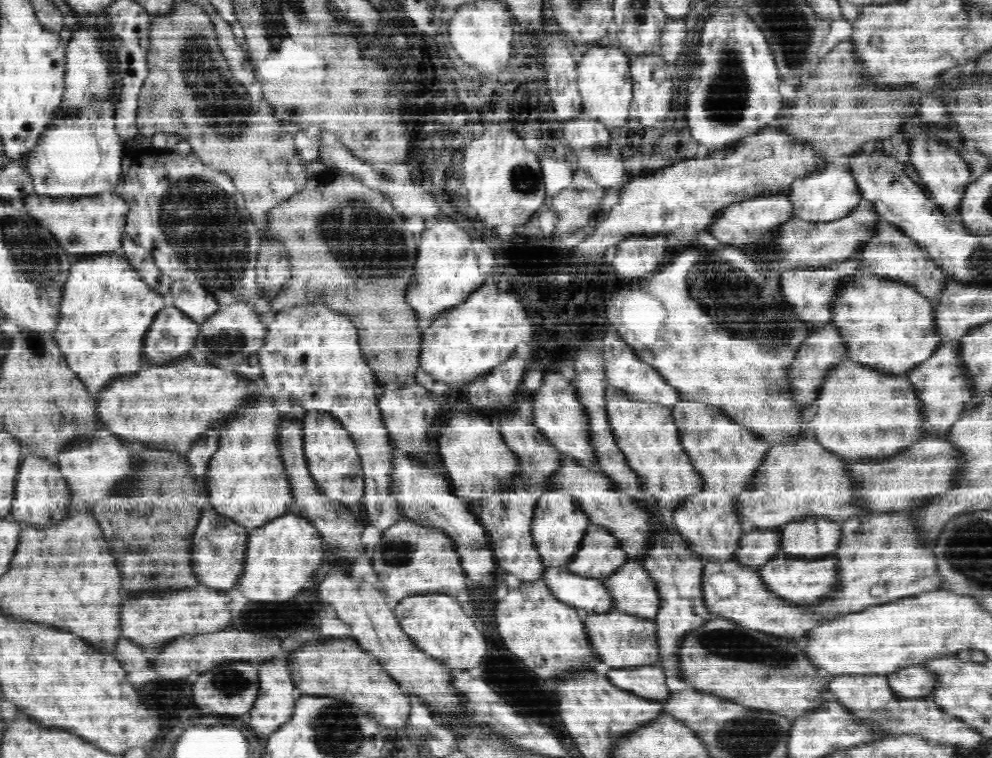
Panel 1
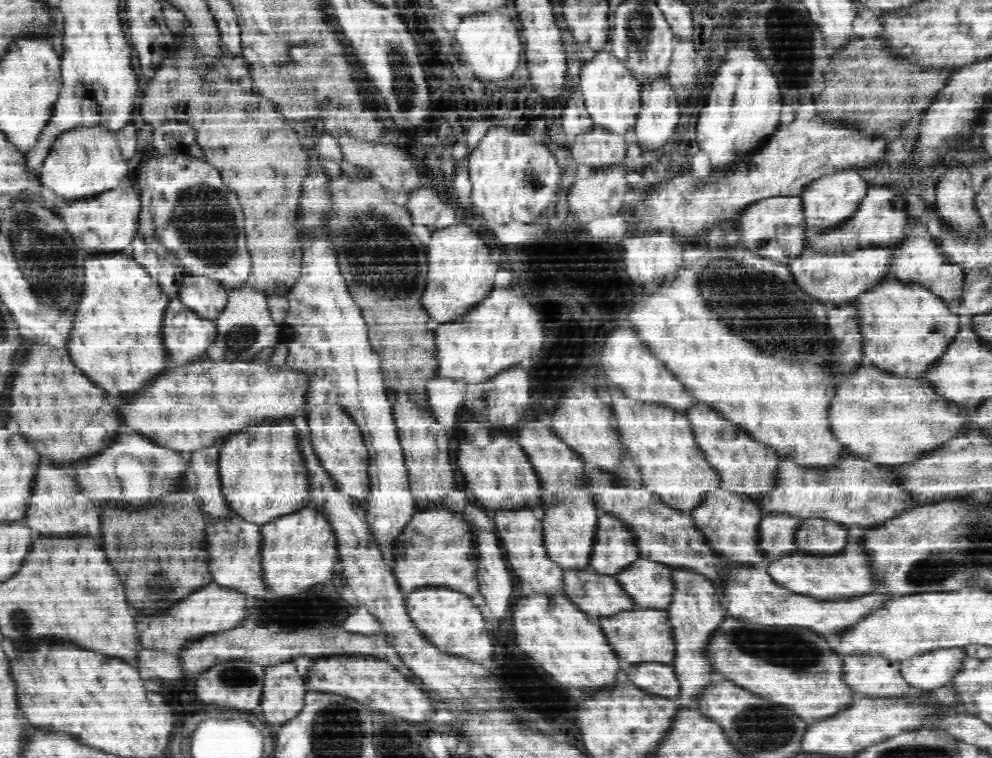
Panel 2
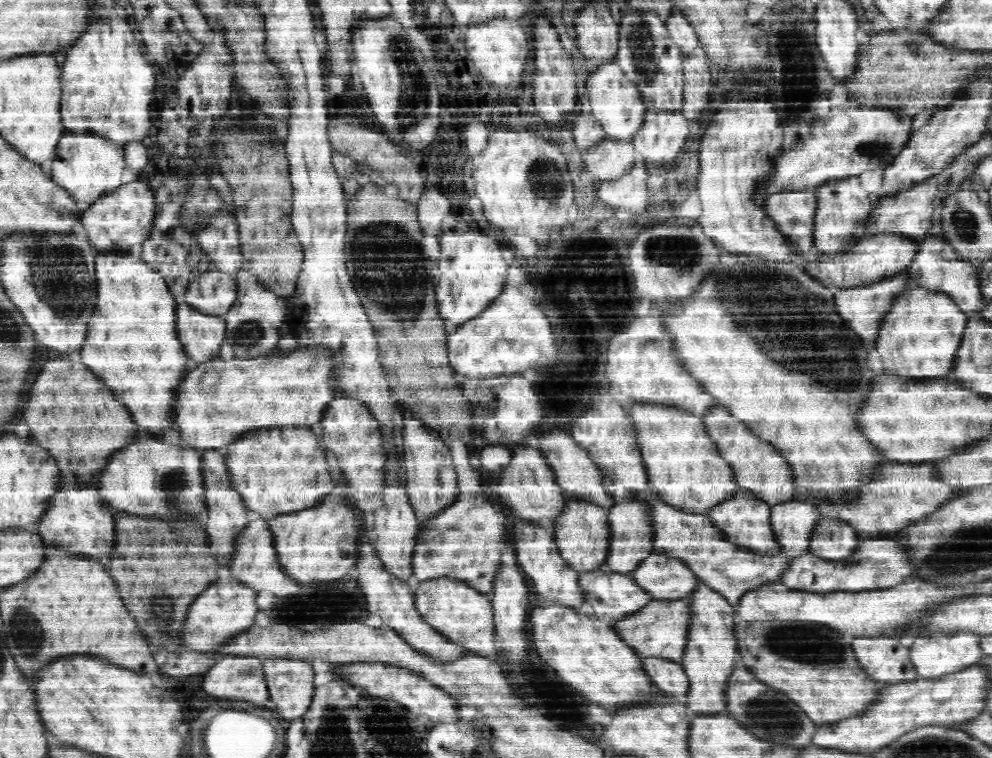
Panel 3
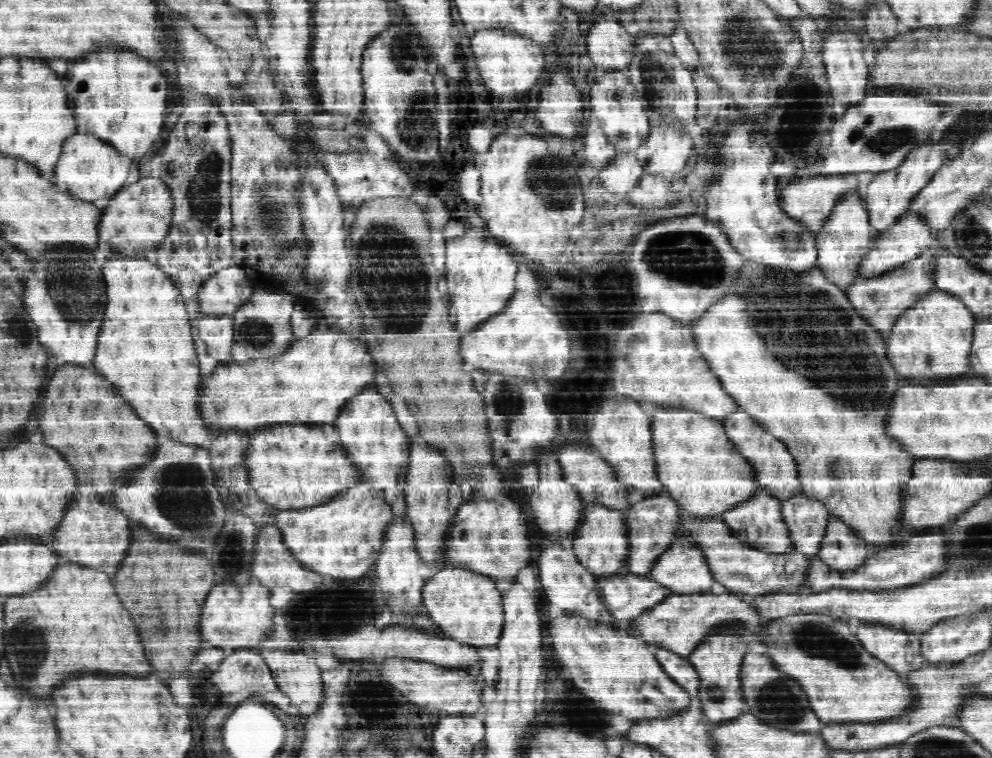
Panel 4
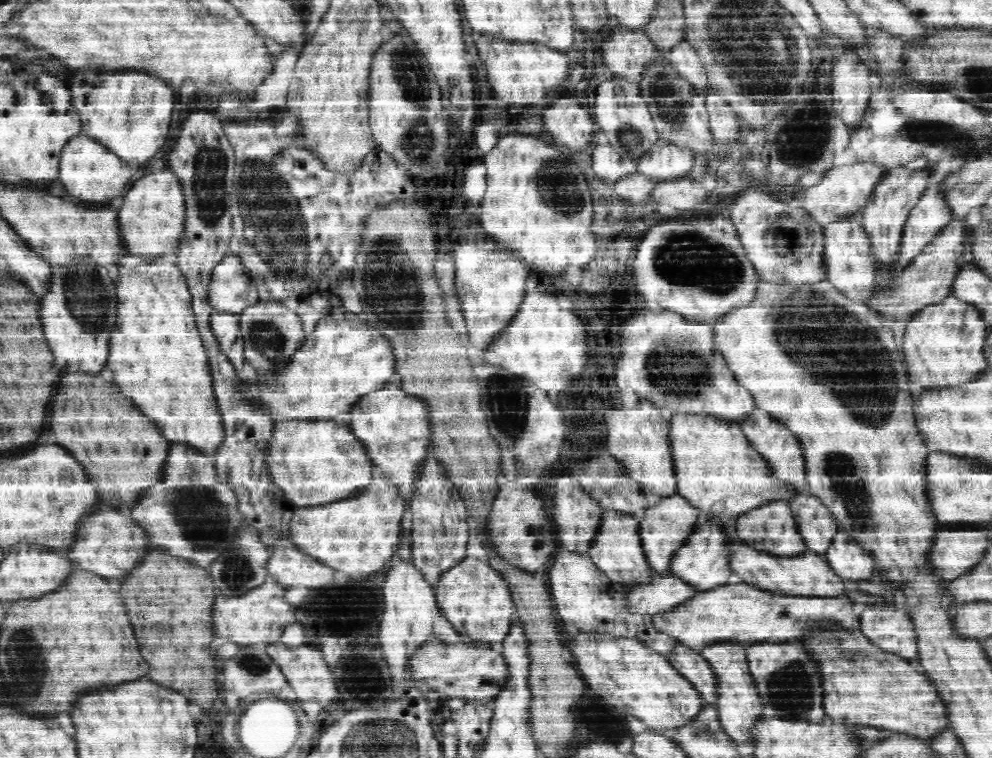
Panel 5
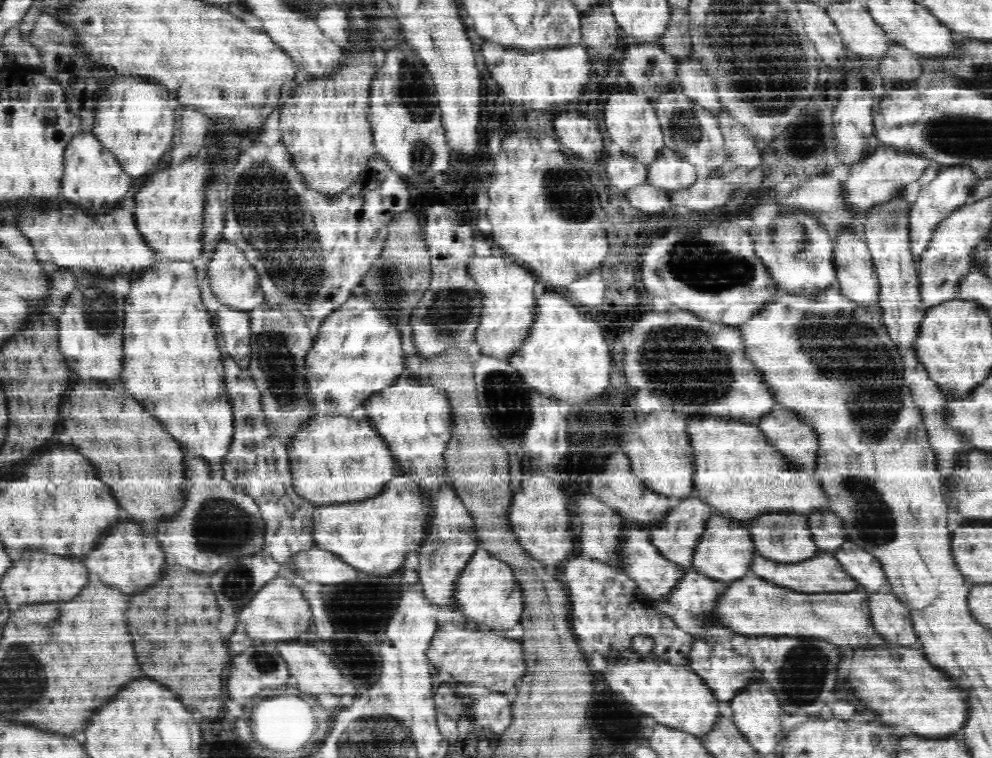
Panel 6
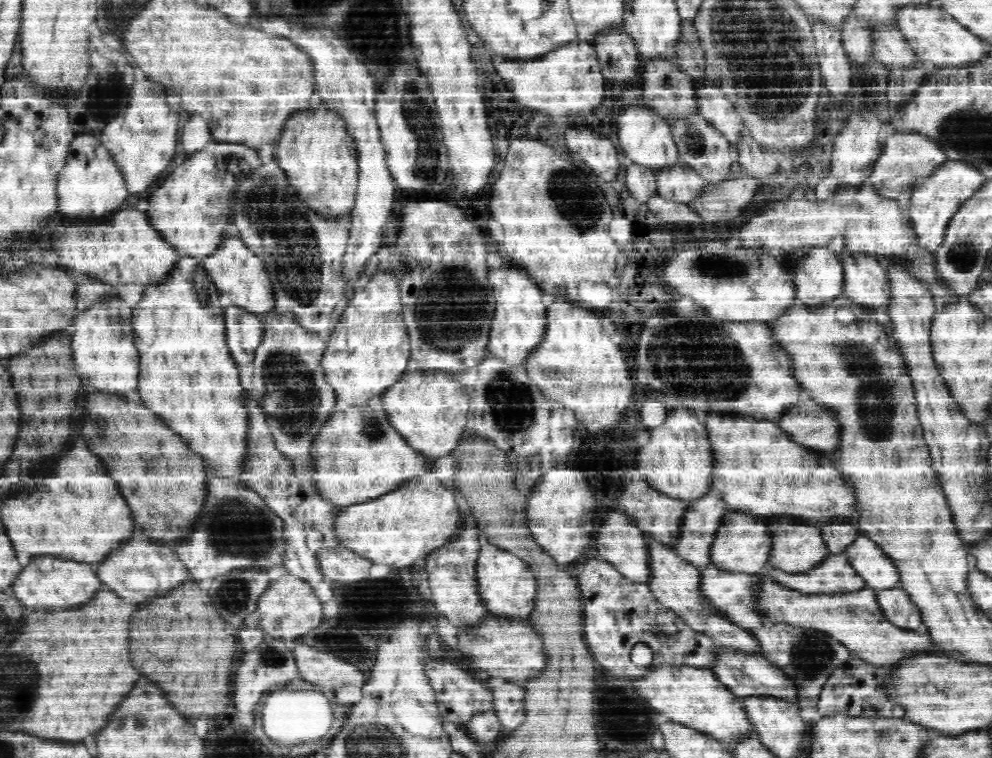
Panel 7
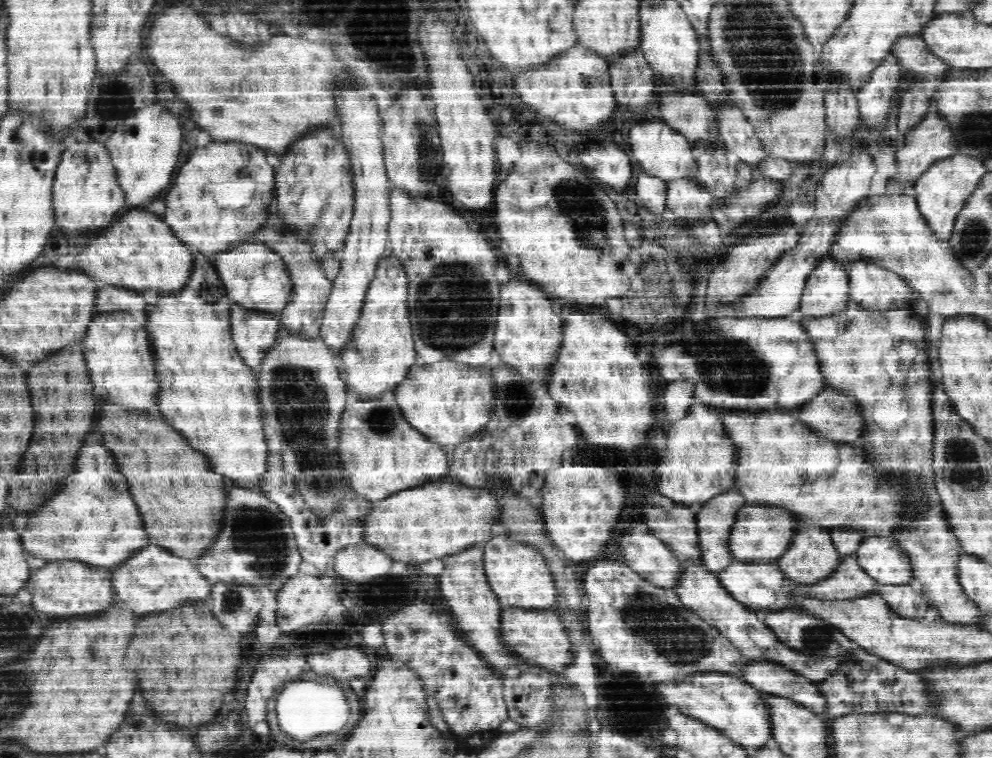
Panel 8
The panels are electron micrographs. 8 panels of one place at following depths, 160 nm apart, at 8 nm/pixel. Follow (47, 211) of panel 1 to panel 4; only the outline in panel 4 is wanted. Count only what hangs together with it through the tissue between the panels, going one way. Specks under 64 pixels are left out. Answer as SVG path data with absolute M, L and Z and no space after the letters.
M157 175L140 176L117 194L110 198L112 202L103 214L104 242L111 244L116 258L146 258L157 264L157 248L168 236L174 216L170 187Z

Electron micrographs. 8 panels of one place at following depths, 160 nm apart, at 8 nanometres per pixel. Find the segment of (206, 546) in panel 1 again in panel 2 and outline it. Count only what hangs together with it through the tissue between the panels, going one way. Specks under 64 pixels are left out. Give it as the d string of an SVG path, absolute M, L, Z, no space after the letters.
M236 514L231 519L220 524L208 524L209 547L212 548L211 571L214 572L214 581L224 587L231 587L248 592L252 596L270 594L266 577L266 565L263 564L263 530L255 521L244 520Z

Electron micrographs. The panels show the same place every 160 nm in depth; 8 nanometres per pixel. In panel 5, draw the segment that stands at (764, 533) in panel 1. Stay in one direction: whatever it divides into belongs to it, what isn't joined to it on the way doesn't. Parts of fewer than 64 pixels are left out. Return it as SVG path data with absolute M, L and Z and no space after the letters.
M814 495L798 496L789 505L795 513L800 533L812 552L826 552L840 532L840 526L828 507Z

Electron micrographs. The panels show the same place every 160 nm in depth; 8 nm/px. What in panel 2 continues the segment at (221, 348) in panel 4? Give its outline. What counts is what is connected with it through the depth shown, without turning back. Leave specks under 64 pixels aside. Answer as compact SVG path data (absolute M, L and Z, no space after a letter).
M179 297L170 299L164 318L167 348L172 348L172 366L180 368L207 357L219 336L217 319L198 316Z

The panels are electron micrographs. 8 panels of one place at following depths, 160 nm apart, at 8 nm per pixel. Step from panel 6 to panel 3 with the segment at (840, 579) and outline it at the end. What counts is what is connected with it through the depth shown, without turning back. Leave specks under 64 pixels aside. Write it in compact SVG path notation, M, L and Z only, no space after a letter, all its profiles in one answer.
M656 504L656 529L659 532L656 535L655 550L656 553L672 554L672 556L684 558L688 565L694 569L702 583L712 588L715 592L724 596L733 605L738 606L739 602L750 592L758 588L768 587L771 584L782 583L783 576L790 570L792 562L790 557L784 555L760 556L760 553L742 548L735 542L728 541L727 534L716 527L710 514L689 513L673 506Z

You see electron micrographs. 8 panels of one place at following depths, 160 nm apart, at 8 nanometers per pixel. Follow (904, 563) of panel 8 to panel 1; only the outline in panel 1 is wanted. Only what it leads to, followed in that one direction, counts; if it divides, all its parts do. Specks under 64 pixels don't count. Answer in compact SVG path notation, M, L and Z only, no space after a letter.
M805 517L782 527L784 552L804 558L823 557L837 552L843 539L838 521L820 517Z

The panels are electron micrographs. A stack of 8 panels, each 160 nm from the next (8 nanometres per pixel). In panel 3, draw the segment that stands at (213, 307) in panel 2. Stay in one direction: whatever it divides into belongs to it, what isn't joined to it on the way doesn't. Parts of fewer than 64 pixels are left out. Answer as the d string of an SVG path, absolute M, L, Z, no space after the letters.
M222 272L214 292L202 294L198 279L194 279L180 300L198 312L223 316L235 306L238 298L239 284L237 283L237 276L232 272Z

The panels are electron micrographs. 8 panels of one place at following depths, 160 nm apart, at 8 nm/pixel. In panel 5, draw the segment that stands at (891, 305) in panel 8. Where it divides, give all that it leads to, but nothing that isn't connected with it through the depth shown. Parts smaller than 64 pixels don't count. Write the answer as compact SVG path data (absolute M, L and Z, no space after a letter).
M852 216L852 218L848 220L841 220L838 223L826 225L824 227L824 236L826 248L824 254L828 256L828 258L826 258L828 280L830 280L838 290L841 290L846 298L868 302L878 292L878 286L876 287L877 264L871 252L868 235L864 232L859 217Z

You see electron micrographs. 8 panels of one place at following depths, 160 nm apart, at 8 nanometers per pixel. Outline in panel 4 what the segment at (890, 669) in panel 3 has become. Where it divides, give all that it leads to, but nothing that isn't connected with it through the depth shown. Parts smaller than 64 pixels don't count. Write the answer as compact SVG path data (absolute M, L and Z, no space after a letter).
M862 620L857 627L857 636L874 656L890 664L892 669L908 674L921 669L925 656L922 654L922 639L926 630L912 632L879 621Z

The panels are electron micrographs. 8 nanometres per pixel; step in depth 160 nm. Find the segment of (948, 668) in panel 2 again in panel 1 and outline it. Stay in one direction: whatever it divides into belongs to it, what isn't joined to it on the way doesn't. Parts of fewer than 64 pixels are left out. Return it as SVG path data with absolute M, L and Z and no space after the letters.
M924 663L899 668L887 675L895 694L906 698L932 695L942 683L942 672Z

